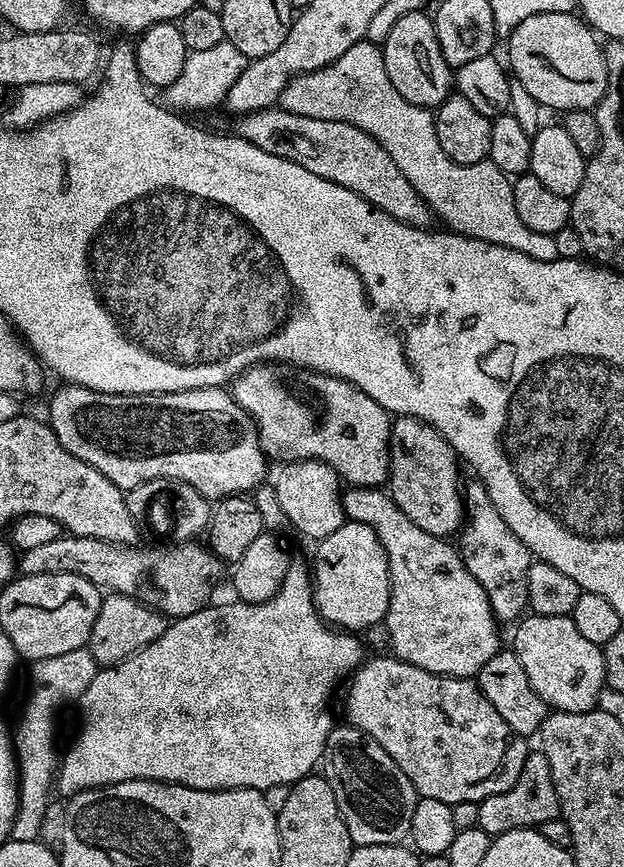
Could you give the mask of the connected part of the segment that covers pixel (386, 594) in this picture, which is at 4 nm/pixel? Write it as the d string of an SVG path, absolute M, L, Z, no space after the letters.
M348 520L334 534L330 534L315 545L316 557L310 560L310 575L312 578L312 600L316 603L316 611L327 624L337 630L353 634L363 633L363 628L372 628L383 621L390 606L390 574L388 559L384 553L382 542L378 542L378 534L370 530L362 522Z

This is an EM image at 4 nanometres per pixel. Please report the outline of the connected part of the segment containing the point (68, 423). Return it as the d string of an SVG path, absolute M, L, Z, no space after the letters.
M65 383L60 387L64 388L58 389L57 392L53 394L52 401L48 404L48 416L46 415L47 423L52 425L58 442L62 442L62 446L66 446L66 450L70 450L70 454L74 454L74 458L82 458L82 462L86 462L90 466L94 466L94 470L106 474L106 478L110 478L110 482L114 482L114 486L127 490L134 486L142 486L142 482L170 480L194 486L196 493L201 497L209 496L209 501L212 502L226 496L248 494L261 487L263 480L260 479L263 478L269 461L266 459L264 448L260 444L260 435L256 429L255 422L249 418L246 410L242 410L242 406L238 406L238 402L232 397L231 391L229 391L227 387L195 388L194 390L186 390L185 392L151 392L145 396L106 394L98 390L90 390L81 384Z

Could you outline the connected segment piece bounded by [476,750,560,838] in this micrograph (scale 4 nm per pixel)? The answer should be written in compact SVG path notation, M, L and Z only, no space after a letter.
M539 750L529 751L524 759L522 774L518 774L518 782L510 786L502 794L487 796L478 803L478 822L480 828L490 837L498 837L510 830L519 828L539 829L541 824L550 822L560 816L558 794L554 790L554 778L550 774L550 762L546 762L546 754Z

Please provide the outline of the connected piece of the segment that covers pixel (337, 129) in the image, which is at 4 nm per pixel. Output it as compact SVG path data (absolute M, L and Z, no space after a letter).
M279 106L240 114L235 120L235 135L258 146L258 150L298 162L302 170L310 170L310 174L318 174L318 178L346 186L346 190L354 190L354 194L370 202L373 208L390 214L398 222L415 228L428 228L433 223L434 217L427 202L418 194L418 190L414 190L414 186L410 186L406 174L394 166L394 158L382 150L369 132L364 132L358 126L322 118L302 118L302 114L290 114Z

